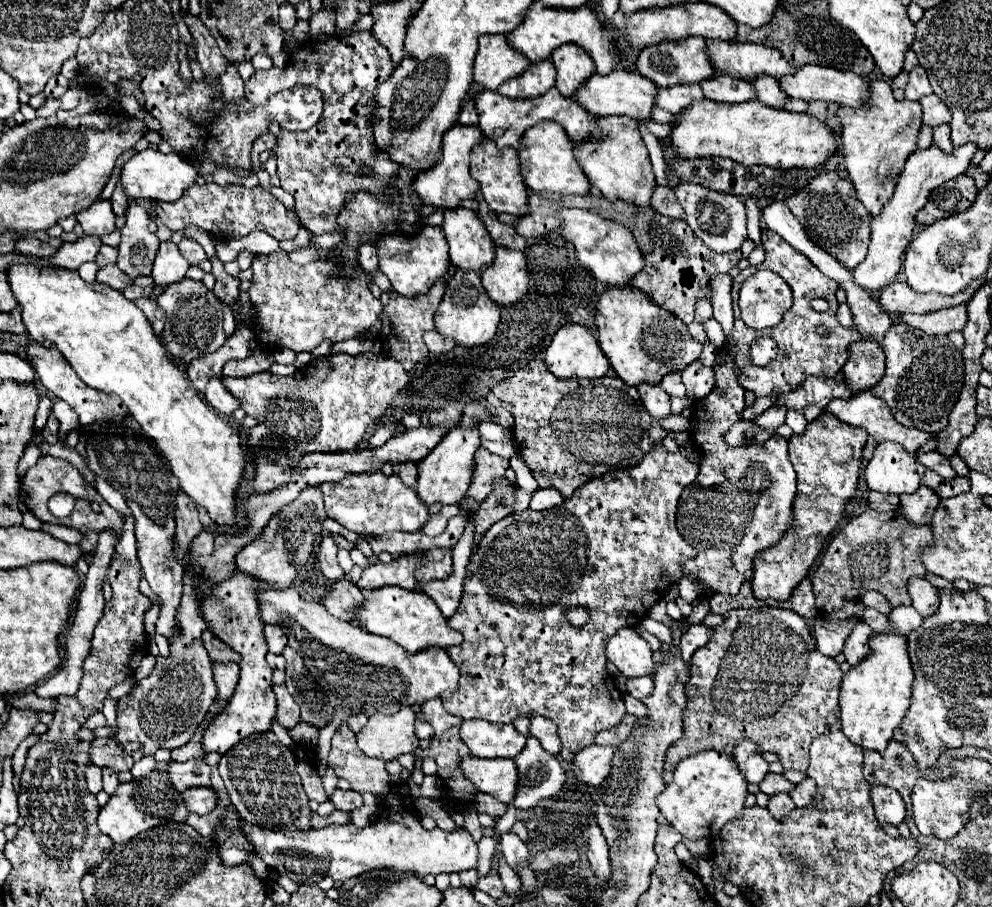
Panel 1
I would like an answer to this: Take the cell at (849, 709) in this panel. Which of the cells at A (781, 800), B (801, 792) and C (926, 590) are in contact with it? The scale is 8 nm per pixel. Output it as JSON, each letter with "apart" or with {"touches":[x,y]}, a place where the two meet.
{"A":"apart","B":"apart","C":{"touches":[917,610]}}

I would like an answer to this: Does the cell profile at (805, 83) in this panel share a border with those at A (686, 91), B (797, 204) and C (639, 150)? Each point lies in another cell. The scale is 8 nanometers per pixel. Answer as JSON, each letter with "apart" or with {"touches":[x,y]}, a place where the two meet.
{"A":"apart","B":"apart","C":"apart"}

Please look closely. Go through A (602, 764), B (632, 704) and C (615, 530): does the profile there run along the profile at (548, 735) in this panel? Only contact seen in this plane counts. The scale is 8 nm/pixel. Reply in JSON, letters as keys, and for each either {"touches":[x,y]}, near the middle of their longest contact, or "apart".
{"A":"apart","B":"apart","C":{"touches":[555,725]}}

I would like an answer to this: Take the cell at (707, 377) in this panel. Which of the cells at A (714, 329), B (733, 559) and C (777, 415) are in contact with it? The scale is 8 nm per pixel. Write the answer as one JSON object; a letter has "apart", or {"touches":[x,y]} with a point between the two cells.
{"A":"apart","B":{"touches":[712,389]},"C":"apart"}

